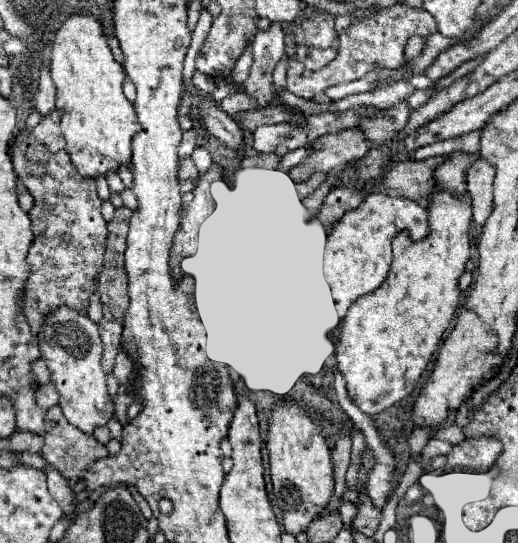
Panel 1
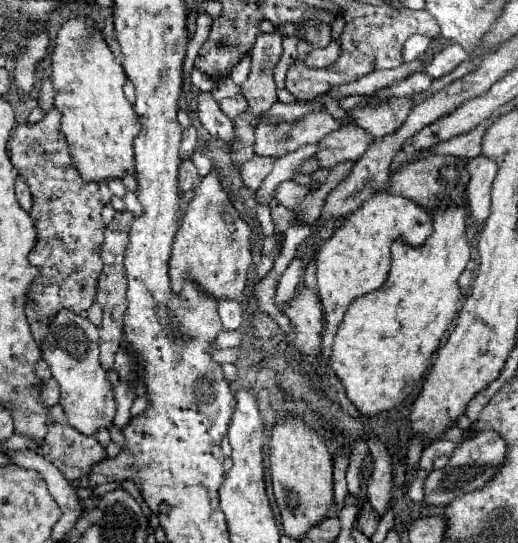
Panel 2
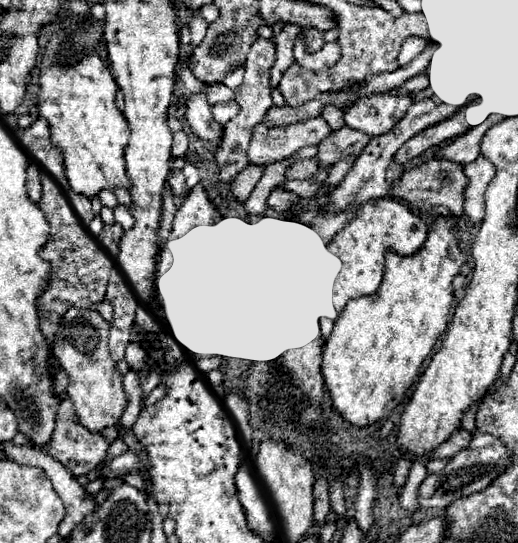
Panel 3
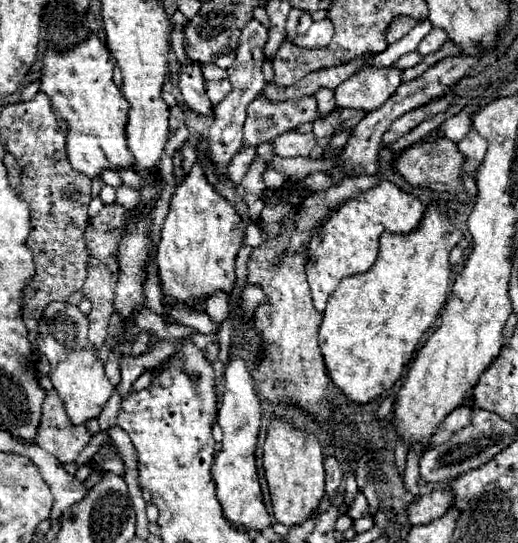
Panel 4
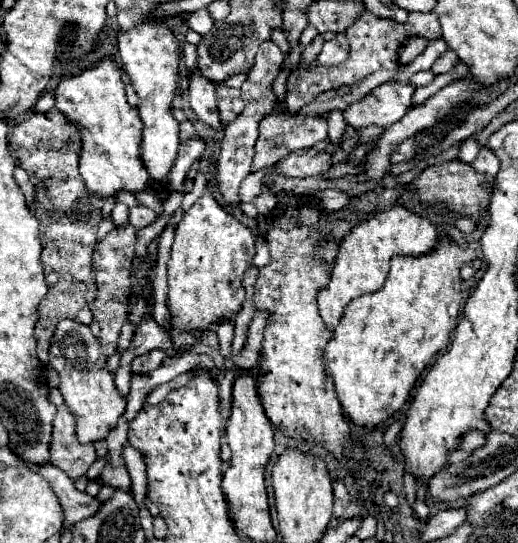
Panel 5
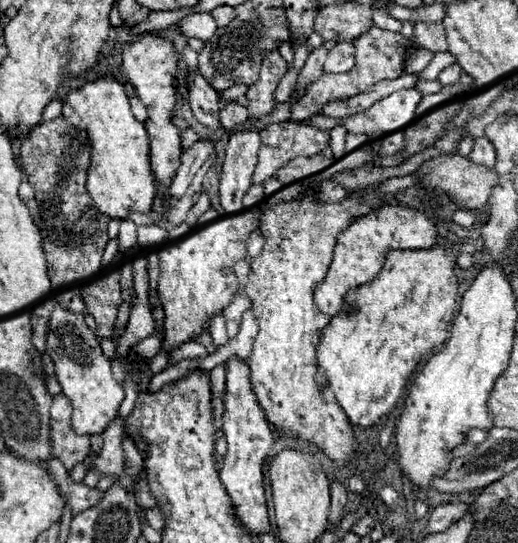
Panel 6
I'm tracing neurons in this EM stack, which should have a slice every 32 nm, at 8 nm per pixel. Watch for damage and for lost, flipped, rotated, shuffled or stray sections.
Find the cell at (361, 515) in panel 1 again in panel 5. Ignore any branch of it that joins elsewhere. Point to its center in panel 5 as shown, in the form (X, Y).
(368, 530)

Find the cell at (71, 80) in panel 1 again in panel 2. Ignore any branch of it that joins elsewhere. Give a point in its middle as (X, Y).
(100, 124)

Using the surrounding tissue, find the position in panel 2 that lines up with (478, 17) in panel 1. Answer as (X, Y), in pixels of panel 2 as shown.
(478, 17)

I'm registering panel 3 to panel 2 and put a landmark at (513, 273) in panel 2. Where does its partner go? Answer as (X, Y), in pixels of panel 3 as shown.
(506, 278)

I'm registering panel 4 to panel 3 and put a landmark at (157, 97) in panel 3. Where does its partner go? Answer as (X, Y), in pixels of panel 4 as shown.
(152, 74)

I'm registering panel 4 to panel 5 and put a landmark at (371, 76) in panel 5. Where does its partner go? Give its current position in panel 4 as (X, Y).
(358, 57)

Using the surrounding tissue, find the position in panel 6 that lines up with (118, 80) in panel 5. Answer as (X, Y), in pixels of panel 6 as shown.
(122, 89)

